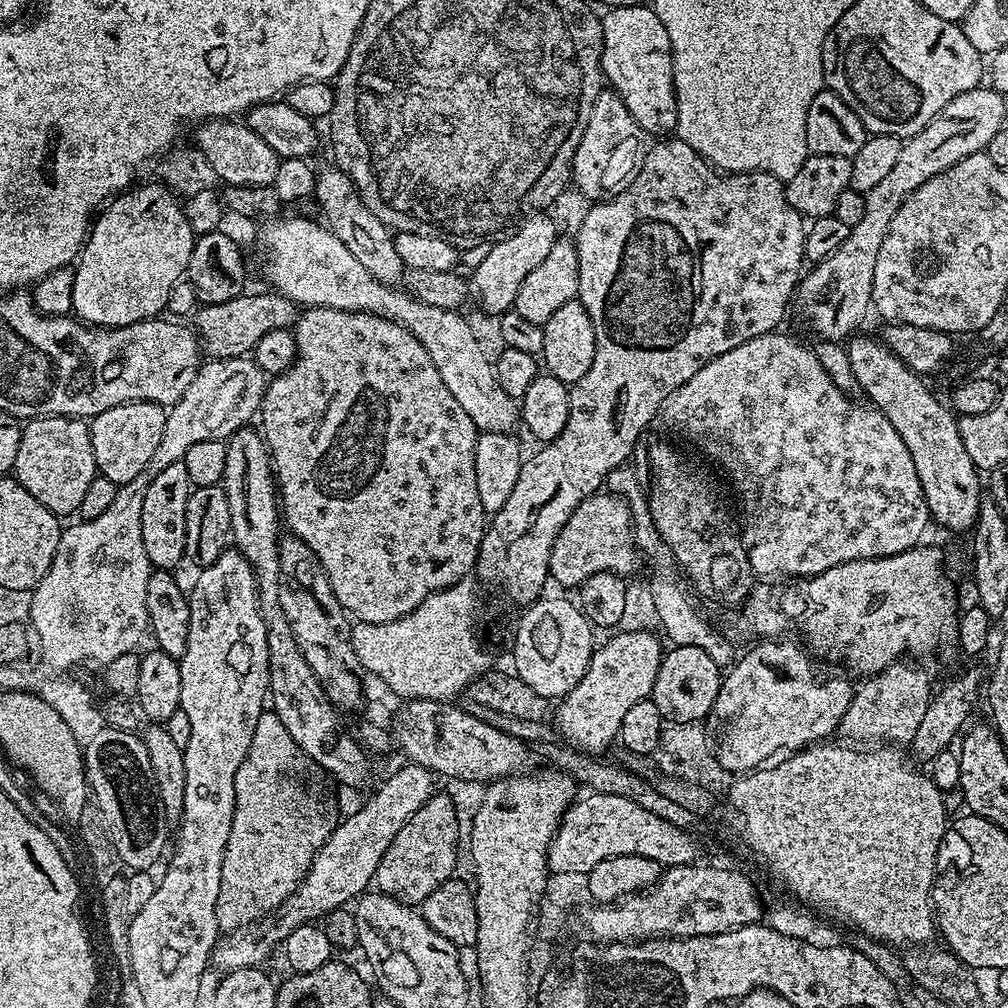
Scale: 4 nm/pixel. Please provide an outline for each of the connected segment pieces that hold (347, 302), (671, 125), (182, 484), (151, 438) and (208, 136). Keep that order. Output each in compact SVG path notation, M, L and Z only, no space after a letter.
M283 216L269 219L265 223L268 225L260 232L260 244L268 259L268 276L275 291L298 306L369 312L398 322L413 332L422 346L426 346L426 354L430 354L430 362L438 366L446 390L450 390L458 406L470 414L477 430L481 433L511 433L512 427L521 423L517 397L502 390L493 357L487 355L481 340L470 330L467 315L442 310L438 306L426 306L426 302L408 290L396 292L400 290L373 278L323 223L315 224L300 216Z
M643 3L611 9L602 23L604 49L600 55L600 71L603 79L612 83L609 84L611 91L617 92L622 102L626 102L626 110L634 114L634 122L638 122L645 133L671 133L676 126L678 106L674 94L672 47L666 26L662 26L658 14Z
M179 460L156 473L146 490L146 498L142 498L142 546L146 546L146 558L150 558L153 569L176 570L180 560L185 559L186 502L193 487L184 461Z
M149 400L119 404L91 417L90 431L97 473L110 478L110 482L118 486L138 478L138 474L148 468L158 442L162 442L162 430L166 430L167 417L165 405L152 404Z
M232 118L206 120L196 130L195 147L200 149L206 162L214 166L217 181L224 183L225 180L232 188L266 188L274 182L281 158L254 130L248 128L247 123Z

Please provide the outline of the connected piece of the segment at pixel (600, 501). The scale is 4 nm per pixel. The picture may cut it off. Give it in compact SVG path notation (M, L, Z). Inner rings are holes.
M601 490L587 496L578 506L578 510L570 514L566 526L558 530L558 538L554 538L554 550L550 550L548 574L562 587L576 590L582 582L603 572L632 578L640 568L640 558L642 560L642 552L636 546L628 503L620 496Z

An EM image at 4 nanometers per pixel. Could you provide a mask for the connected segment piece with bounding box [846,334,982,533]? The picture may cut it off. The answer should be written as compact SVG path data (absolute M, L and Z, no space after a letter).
M856 334L847 341L848 357L850 358L850 370L854 370L856 387L862 393L869 396L871 407L878 409L898 430L902 442L906 442L906 450L910 450L910 458L914 458L914 470L918 470L918 482L922 482L922 494L926 498L929 517L936 520L944 528L952 532L964 532L975 528L976 519L980 513L980 501L982 499L982 476L976 463L966 454L966 446L962 446L960 437L960 422L954 415L953 409L947 403L944 404L927 388L925 377L919 372L910 370L906 362L902 362L888 349L883 339L872 336L860 336Z

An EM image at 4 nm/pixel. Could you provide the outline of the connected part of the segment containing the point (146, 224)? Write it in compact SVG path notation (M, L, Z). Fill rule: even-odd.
M141 183L135 190L121 192L119 196L115 197L95 217L94 223L91 225L90 231L81 247L79 257L74 264L76 273L74 274L74 302L72 303L72 312L74 313L75 319L97 328L125 328L134 322L142 322L143 320L159 317L167 309L170 290L187 273L190 254L192 253L193 246L196 244L196 236L190 230L190 222L186 222L181 201L176 201L179 199L174 195L172 189L163 183L155 183L144 185Z

